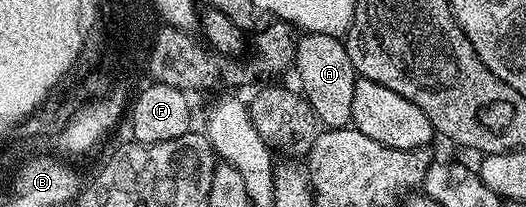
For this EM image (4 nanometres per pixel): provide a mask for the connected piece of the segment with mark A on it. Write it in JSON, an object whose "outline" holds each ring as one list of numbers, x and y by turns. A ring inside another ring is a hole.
{"outline":[[303,32,294,43,292,69,298,72,298,81,302,84,300,92,314,109,315,118,327,129,347,128,351,124,356,74,343,42,332,35]]}

